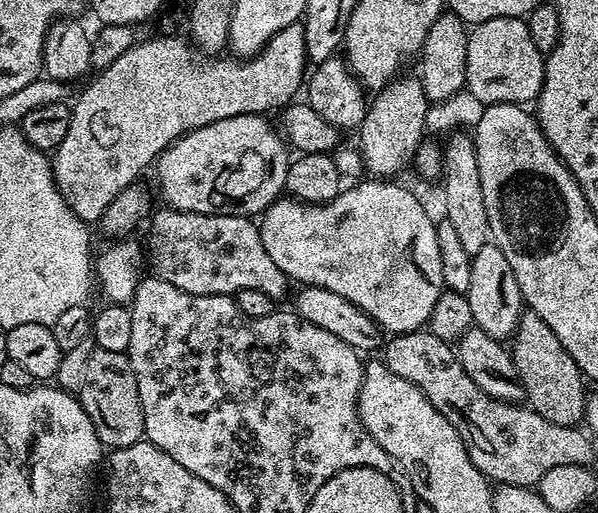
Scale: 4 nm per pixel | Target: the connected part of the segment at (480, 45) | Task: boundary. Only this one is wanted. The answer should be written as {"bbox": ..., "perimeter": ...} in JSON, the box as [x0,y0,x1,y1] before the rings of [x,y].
{"bbox":[464,17,545,105],"perimeter":[[[522,17],[491,18],[468,29],[464,87],[481,104],[528,105],[536,101],[544,77],[545,56],[535,46],[528,23]]]}

